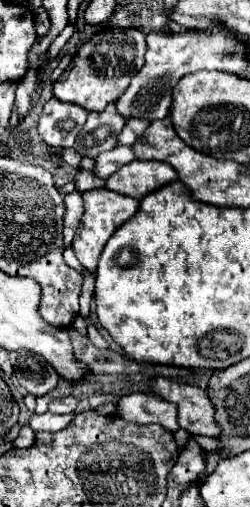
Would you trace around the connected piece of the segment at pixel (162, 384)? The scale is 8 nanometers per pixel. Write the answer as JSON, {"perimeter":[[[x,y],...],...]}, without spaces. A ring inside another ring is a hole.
{"perimeter":[[[166,377],[154,379],[152,387],[160,397],[170,399],[178,405],[178,421],[180,427],[192,435],[206,435],[206,437],[220,437],[222,429],[216,425],[214,419],[214,405],[206,391],[190,385],[180,385]]]}

